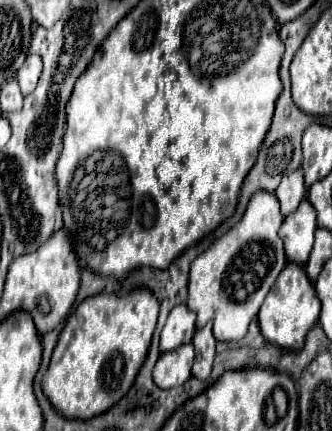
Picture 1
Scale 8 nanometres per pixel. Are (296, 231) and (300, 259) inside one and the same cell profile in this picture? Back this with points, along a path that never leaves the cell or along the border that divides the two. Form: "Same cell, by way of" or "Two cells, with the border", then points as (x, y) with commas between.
Same cell, by way of (300, 245)

